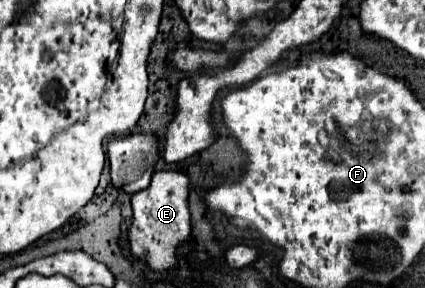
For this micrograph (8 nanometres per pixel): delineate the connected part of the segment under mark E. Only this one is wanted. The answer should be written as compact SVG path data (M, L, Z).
M162 170L152 176L148 188L132 194L134 218L128 228L130 250L134 256L146 260L150 268L166 272L176 266L176 246L190 240L190 212L188 212L188 176L176 170Z

